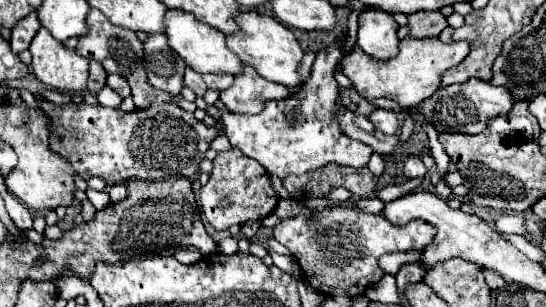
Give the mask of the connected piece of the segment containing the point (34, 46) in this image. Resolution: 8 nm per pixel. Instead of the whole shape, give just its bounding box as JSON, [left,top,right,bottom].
[30,27,90,91]

